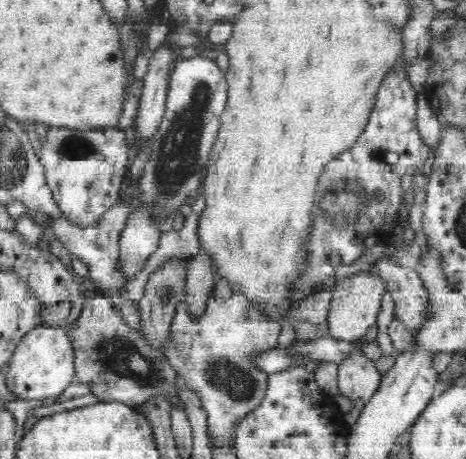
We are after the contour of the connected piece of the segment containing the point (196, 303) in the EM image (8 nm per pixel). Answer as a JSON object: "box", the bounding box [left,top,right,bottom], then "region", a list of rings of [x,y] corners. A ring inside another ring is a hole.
{"box":[185,249,214,316],"region":[[[201,249],[187,260],[187,279],[185,282],[186,308],[190,316],[200,316],[206,300],[214,290],[214,269],[208,251]]]}

